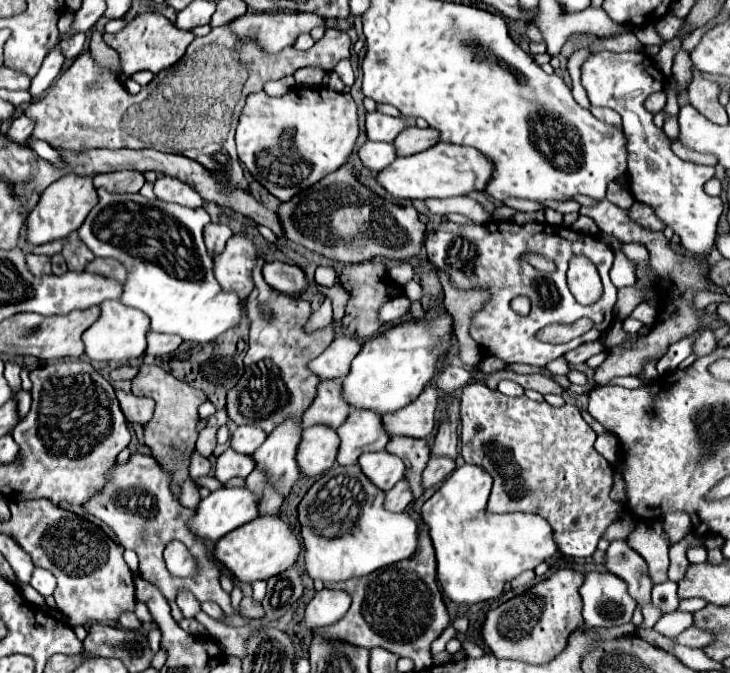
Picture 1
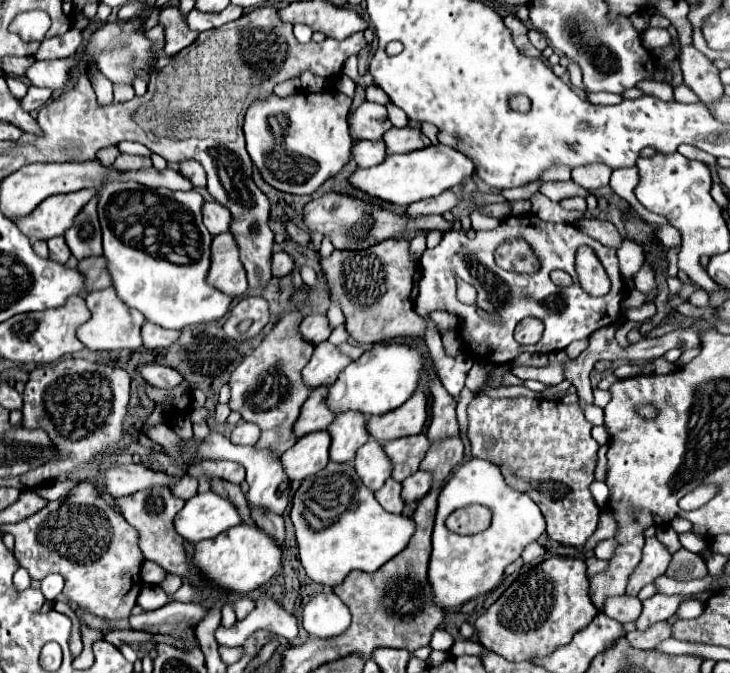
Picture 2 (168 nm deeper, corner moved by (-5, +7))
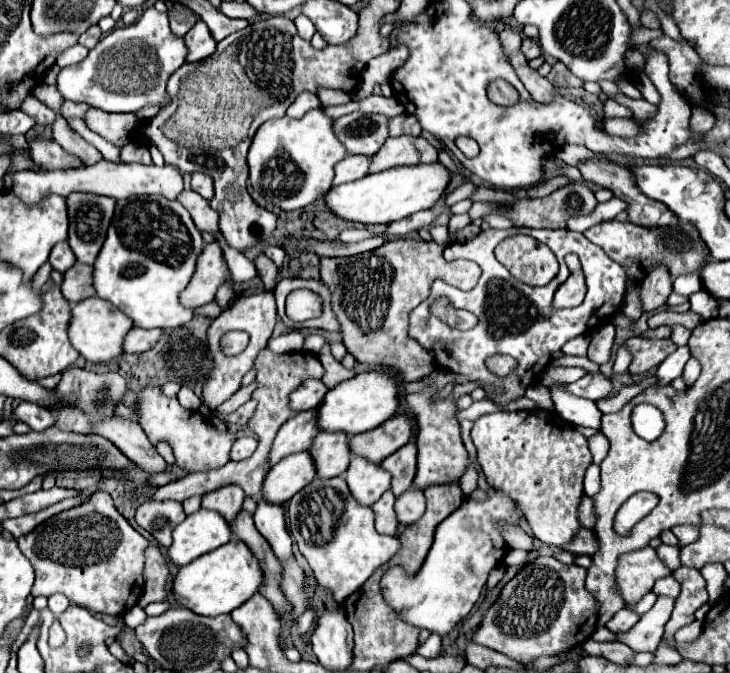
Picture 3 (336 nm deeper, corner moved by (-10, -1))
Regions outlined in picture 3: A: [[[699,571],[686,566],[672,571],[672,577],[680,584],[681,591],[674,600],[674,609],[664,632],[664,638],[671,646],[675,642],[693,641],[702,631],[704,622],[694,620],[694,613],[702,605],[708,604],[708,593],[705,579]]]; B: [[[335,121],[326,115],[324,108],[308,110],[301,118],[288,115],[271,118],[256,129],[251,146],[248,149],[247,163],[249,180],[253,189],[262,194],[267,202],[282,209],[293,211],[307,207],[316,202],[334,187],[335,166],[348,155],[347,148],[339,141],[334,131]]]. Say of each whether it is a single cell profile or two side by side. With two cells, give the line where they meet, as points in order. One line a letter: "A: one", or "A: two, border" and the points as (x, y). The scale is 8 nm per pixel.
A: two, border (693, 620), (681, 626), (674, 633), (673, 639), (675, 641)
B: one

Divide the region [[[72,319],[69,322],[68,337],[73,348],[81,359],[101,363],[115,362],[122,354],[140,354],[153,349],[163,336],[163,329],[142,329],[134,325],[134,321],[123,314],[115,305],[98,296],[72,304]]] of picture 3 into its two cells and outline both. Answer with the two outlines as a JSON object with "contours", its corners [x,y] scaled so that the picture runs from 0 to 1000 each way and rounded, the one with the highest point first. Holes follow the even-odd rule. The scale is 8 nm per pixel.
{"contours":[[[[134,440],[99,452],[99,474],[95,478],[93,501],[100,517],[107,522],[111,533],[138,539],[158,538],[168,522],[168,510],[177,492],[185,486],[184,477],[168,467],[158,453]]],[[[182,486],[168,510],[170,526],[192,526],[210,519],[223,499],[223,489]]]]}

